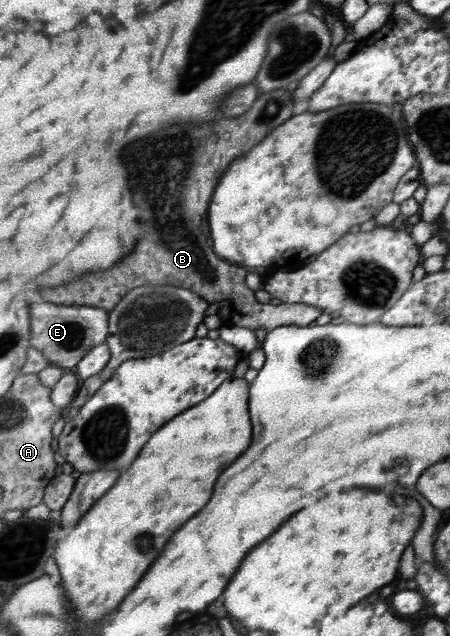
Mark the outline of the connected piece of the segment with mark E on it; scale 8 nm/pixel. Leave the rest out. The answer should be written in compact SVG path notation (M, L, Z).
M33 303L30 305L29 316L32 319L31 348L44 354L51 364L64 369L80 364L81 358L99 343L106 342L109 334L109 313L99 307Z

